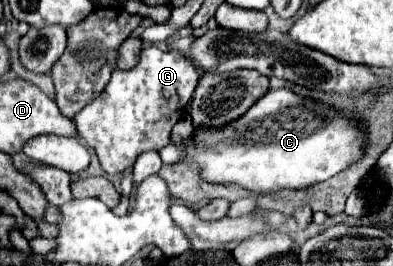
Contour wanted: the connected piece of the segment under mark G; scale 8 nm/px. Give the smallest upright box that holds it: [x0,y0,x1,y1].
[74,46,200,174]

